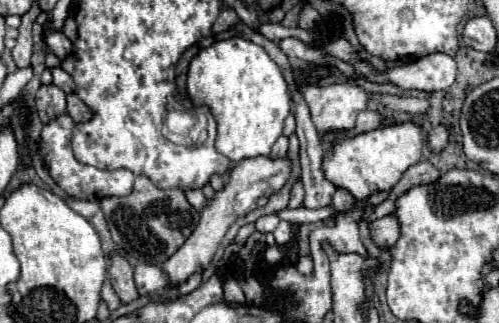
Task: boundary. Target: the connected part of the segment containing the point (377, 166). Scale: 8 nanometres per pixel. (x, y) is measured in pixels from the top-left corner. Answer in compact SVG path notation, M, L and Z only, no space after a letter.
M415 122L405 124L389 124L381 126L373 132L365 132L361 136L353 136L353 140L341 140L337 148L333 148L333 156L323 156L325 176L349 192L357 196L357 200L365 200L377 192L389 192L403 176L403 172L423 160L423 150L441 152L449 144L449 128L445 124L431 126L425 130Z

